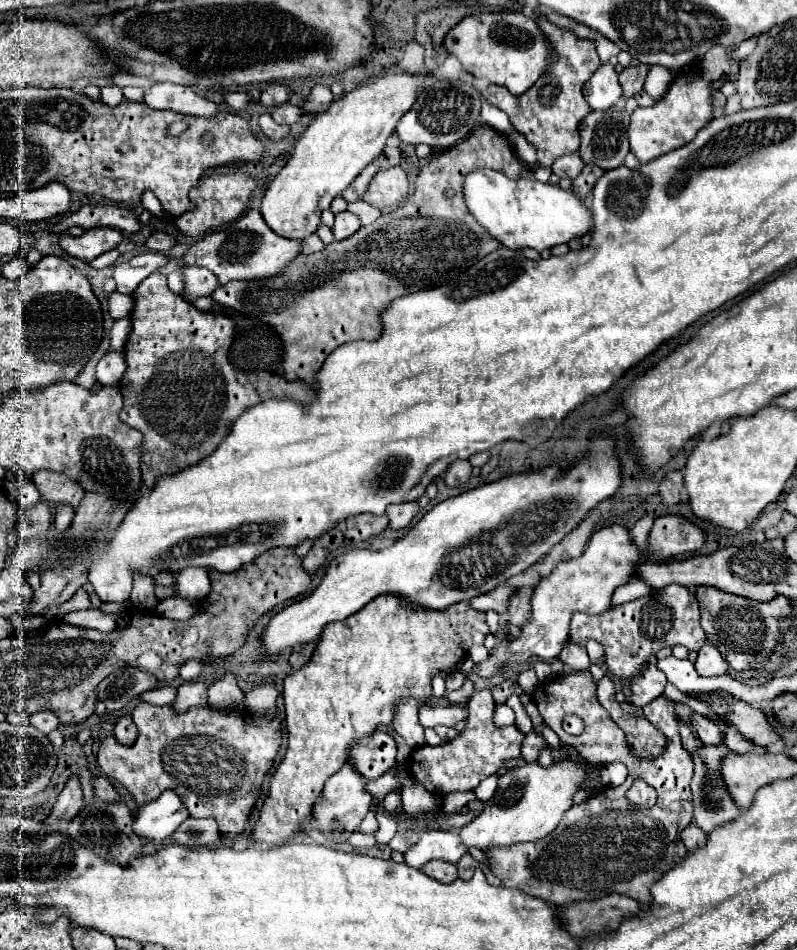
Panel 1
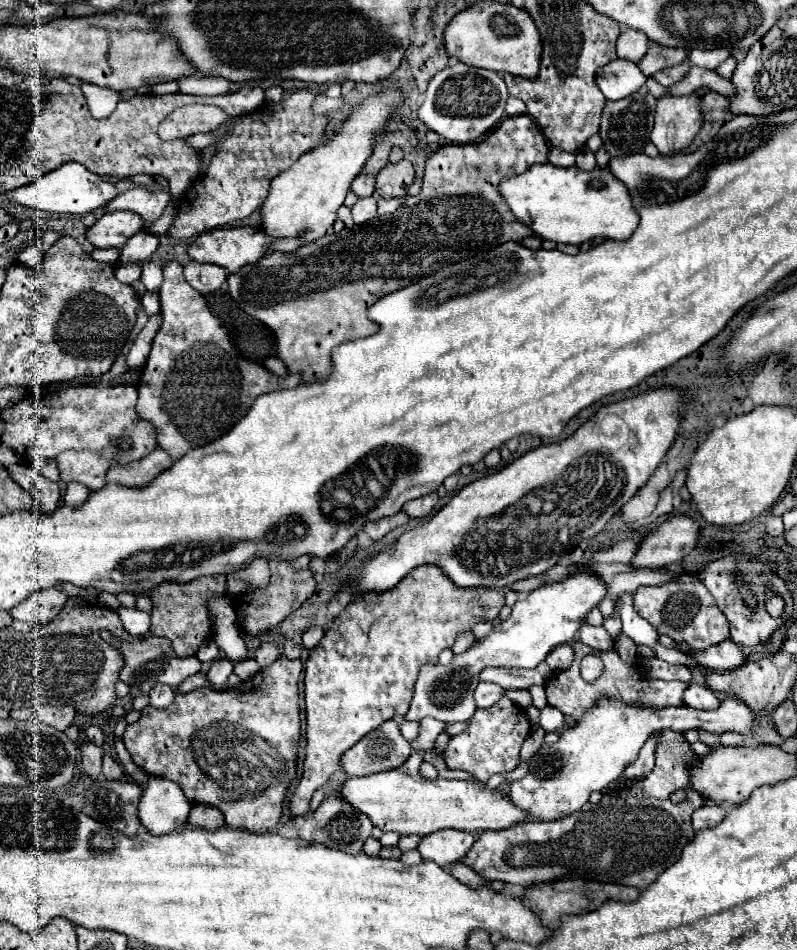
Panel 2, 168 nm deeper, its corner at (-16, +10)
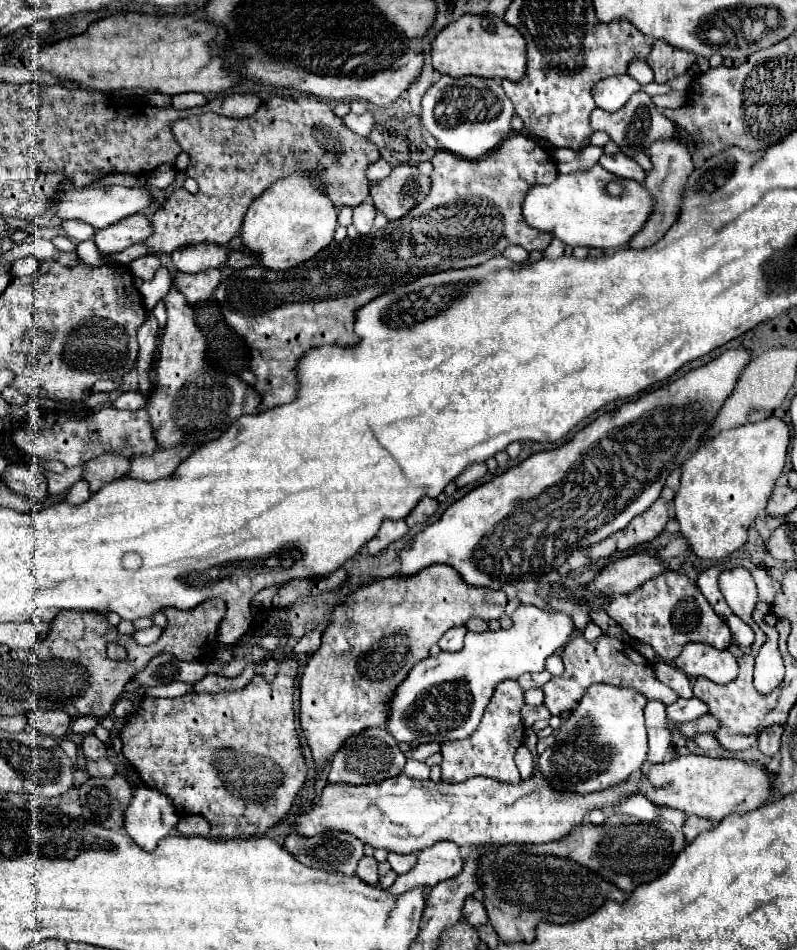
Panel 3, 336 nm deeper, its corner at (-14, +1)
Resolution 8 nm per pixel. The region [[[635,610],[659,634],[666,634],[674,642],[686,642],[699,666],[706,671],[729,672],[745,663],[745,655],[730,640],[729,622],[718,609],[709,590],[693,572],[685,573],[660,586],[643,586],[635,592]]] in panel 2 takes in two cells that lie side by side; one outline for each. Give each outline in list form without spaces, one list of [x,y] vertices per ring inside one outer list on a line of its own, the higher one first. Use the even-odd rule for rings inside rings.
[[[693,572],[685,573],[660,586],[643,586],[635,592],[635,610],[659,634],[666,634],[674,642],[686,642],[692,650],[702,651],[720,644],[730,636],[729,622],[718,609],[709,590]]]
[[[730,637],[702,651],[692,650],[692,653],[697,664],[710,672],[729,672],[745,663],[745,655],[741,647],[730,640]]]

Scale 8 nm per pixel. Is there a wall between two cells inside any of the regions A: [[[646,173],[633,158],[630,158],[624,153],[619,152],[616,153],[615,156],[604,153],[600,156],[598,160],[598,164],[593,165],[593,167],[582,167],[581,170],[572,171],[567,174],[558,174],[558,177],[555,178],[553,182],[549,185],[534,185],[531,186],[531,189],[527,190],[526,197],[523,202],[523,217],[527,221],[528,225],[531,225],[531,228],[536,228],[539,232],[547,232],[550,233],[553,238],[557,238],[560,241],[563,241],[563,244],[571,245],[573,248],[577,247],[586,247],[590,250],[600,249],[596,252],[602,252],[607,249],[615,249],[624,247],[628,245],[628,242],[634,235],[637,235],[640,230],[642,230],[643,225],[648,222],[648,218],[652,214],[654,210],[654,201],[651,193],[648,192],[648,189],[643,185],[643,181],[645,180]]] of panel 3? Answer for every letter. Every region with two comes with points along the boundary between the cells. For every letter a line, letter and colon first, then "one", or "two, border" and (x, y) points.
A: two, border (598, 164), (609, 172), (614, 172), (619, 176), (631, 178), (642, 183)

